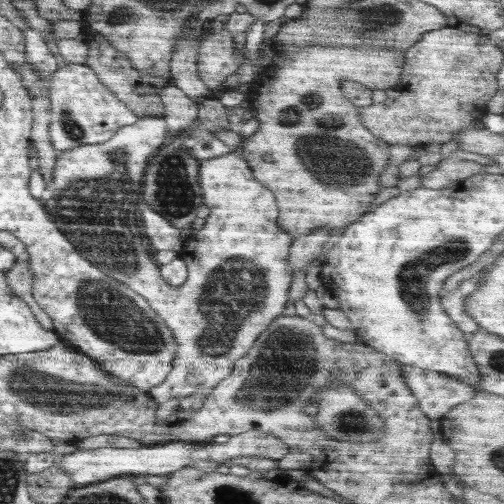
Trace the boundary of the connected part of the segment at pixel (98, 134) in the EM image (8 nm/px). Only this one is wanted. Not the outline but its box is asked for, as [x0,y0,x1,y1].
[49,60,138,154]

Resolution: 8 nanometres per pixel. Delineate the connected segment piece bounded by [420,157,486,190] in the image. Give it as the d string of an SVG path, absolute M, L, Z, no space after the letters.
M446 158L443 163L439 164L437 170L430 171L424 176L420 176L420 183L428 190L446 188L453 182L456 184L482 172L486 165L478 162L461 160L459 158Z

